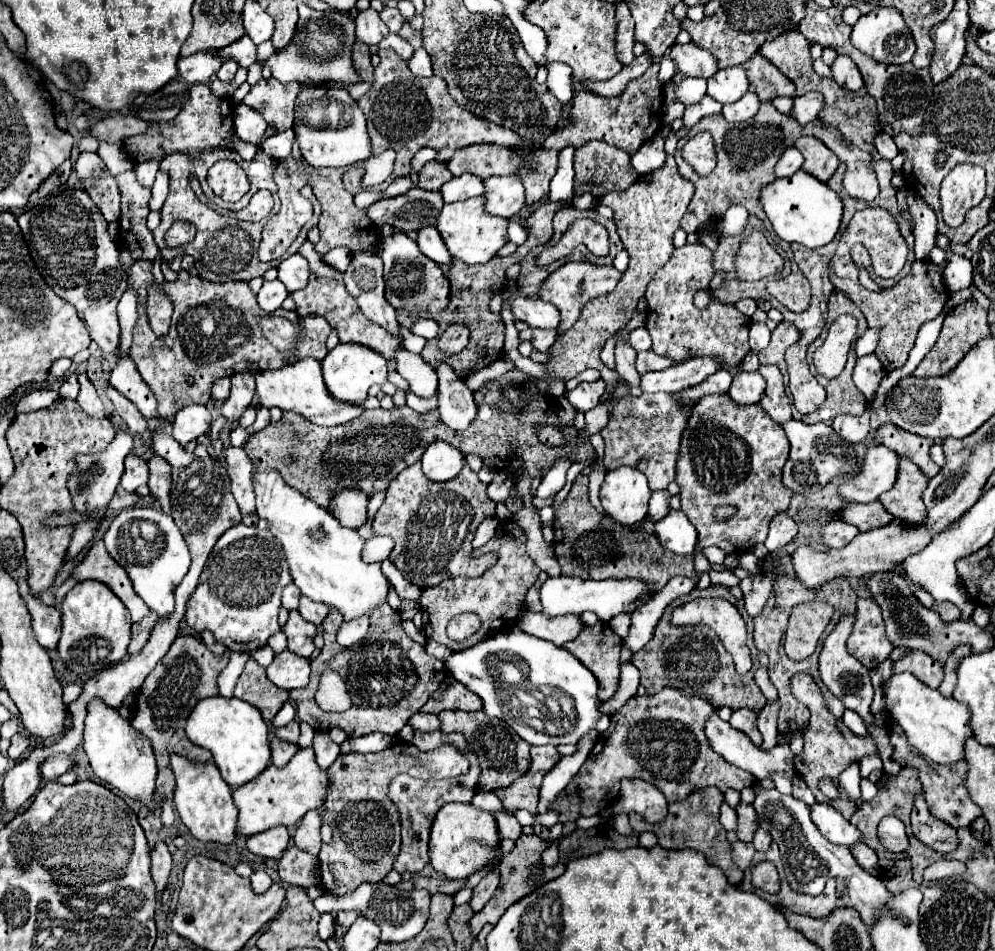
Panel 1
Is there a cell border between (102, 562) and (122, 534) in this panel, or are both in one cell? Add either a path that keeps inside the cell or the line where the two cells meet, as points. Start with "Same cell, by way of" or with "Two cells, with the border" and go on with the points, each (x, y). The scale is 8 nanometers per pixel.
Two cells, with the border (103, 540), (108, 554), (128, 573), (134, 590), (151, 611)

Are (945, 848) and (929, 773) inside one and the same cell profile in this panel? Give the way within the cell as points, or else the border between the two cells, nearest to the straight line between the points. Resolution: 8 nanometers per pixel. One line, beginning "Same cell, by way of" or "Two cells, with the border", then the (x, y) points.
Two cells, with the border (922, 794), (930, 809), (930, 814), (956, 829)

